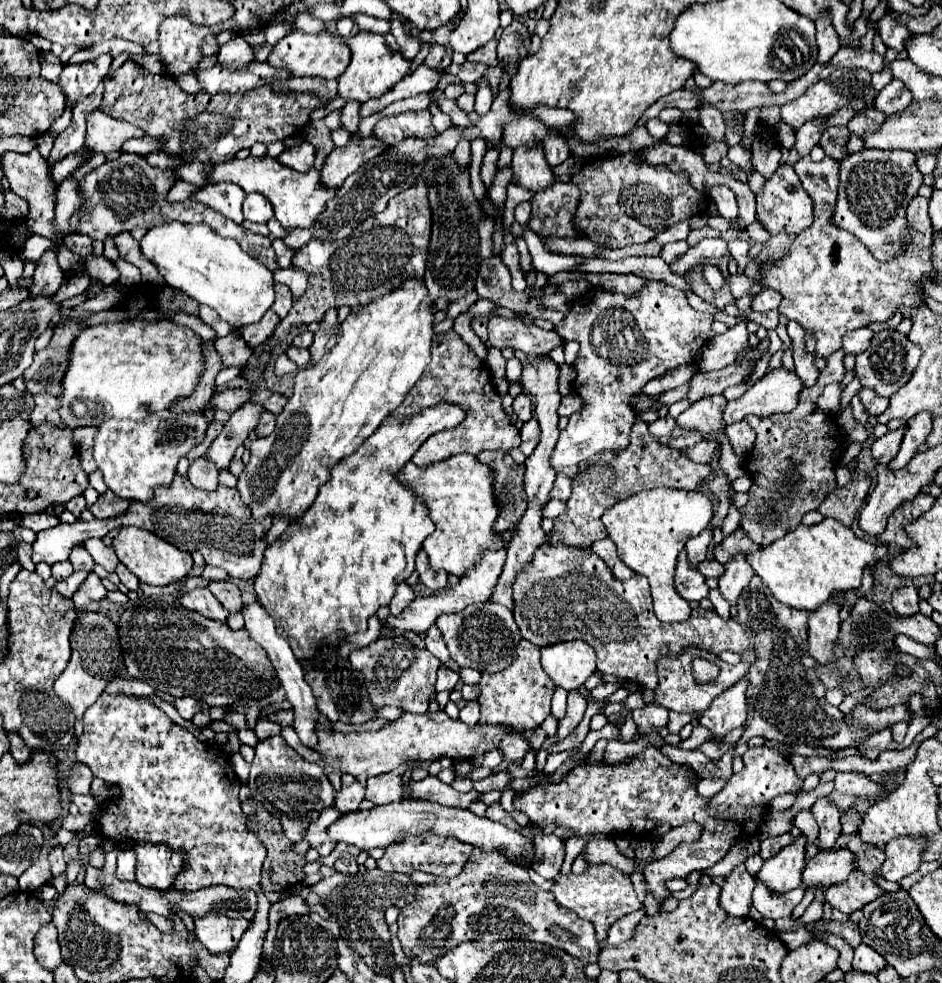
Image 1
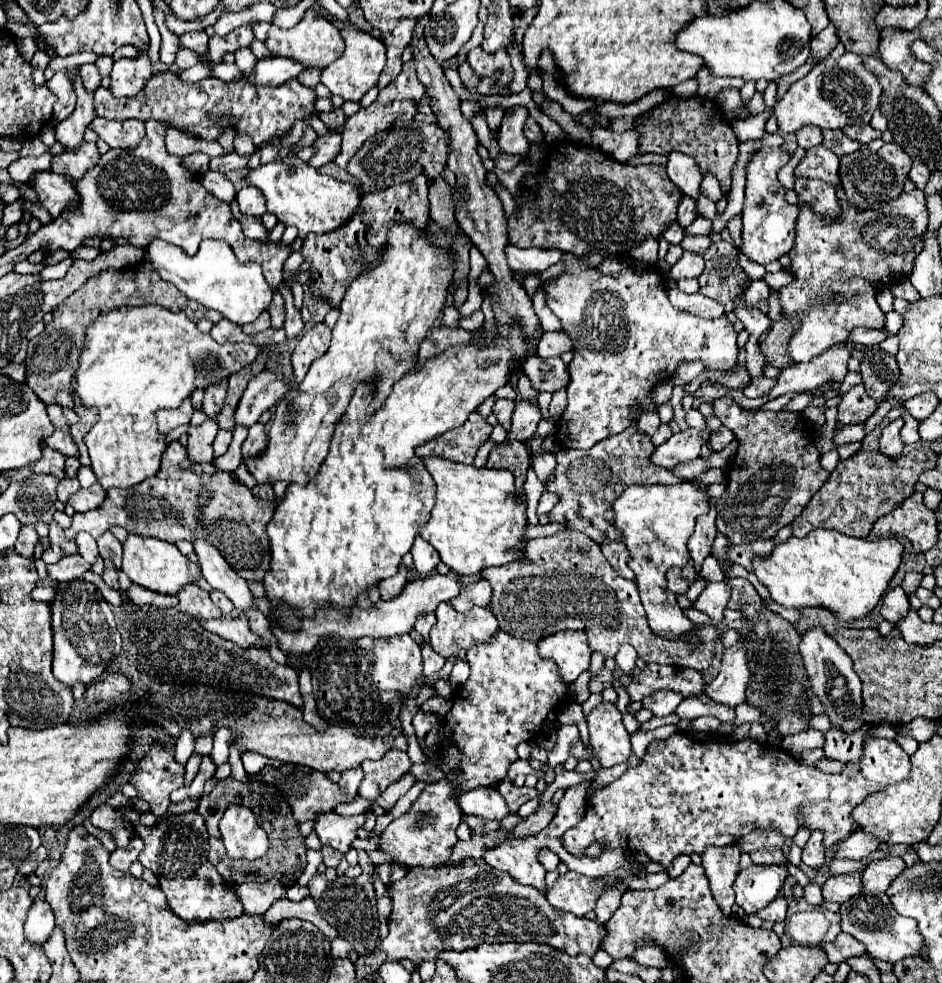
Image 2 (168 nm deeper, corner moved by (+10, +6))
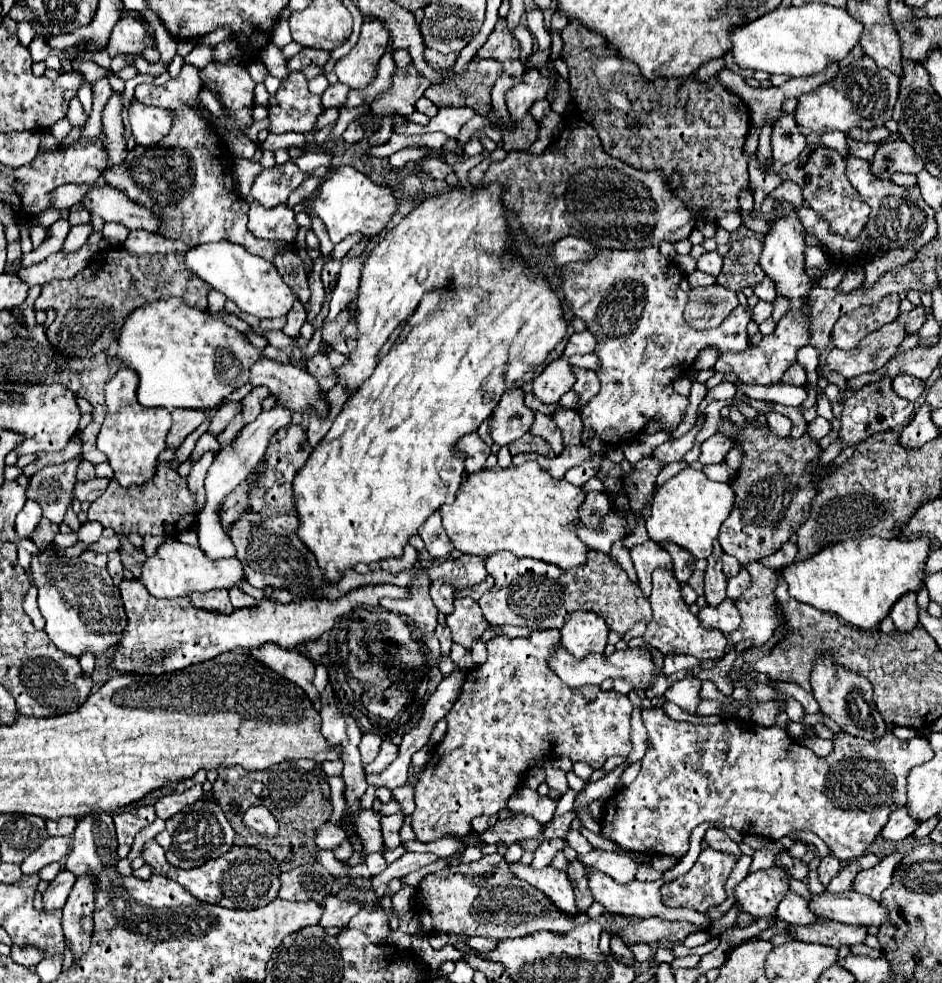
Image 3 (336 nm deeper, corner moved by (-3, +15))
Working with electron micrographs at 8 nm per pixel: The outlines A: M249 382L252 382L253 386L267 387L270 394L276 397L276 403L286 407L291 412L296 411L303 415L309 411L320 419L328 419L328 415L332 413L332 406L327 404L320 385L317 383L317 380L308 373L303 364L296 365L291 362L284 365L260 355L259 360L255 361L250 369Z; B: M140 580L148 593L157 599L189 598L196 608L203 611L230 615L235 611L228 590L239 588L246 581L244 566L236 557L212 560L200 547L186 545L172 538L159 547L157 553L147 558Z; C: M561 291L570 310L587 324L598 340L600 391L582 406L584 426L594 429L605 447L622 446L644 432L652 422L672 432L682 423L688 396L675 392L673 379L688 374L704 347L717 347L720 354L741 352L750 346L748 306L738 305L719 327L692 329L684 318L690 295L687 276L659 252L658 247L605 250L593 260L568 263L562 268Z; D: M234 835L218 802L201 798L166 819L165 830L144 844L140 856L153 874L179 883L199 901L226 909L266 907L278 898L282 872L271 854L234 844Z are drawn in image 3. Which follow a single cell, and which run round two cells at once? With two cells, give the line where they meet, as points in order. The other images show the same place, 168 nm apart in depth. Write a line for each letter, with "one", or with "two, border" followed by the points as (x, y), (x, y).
A: one
B: two, border (227, 590), (213, 589), (207, 592), (193, 592), (189, 597)
C: one
D: two, border (153, 840), (162, 848), (169, 863), (185, 869), (220, 856), (233, 843)

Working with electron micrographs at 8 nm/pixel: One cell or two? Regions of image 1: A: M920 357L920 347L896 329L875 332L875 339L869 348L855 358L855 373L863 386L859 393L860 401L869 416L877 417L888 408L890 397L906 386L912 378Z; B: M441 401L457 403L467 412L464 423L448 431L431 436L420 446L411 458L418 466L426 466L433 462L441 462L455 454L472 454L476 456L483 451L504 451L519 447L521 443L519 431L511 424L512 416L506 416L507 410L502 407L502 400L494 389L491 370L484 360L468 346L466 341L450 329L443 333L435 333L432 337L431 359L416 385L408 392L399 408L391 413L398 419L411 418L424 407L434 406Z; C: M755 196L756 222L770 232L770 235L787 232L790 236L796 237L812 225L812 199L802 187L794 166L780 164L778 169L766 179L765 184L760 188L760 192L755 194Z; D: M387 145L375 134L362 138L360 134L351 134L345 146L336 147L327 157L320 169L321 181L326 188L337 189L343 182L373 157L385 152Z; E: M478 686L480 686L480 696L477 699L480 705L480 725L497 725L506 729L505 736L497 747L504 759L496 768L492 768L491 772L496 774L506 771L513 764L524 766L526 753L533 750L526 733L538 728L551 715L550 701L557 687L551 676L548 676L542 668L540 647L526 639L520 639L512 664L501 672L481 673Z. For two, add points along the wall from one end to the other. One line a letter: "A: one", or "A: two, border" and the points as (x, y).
A: two, border (862, 387), (868, 387), (876, 394), (888, 399)
B: one
C: one
D: one
E: one

